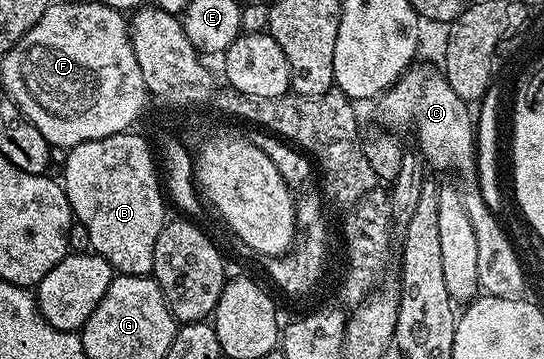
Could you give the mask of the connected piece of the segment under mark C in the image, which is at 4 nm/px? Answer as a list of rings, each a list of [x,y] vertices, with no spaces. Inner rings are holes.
[[[412,64],[392,87],[380,95],[377,115],[382,126],[397,129],[413,129],[417,137],[418,151],[430,168],[451,169],[457,173],[459,190],[463,197],[464,212],[470,218],[478,246],[478,286],[489,295],[504,299],[518,298],[524,291],[525,267],[514,251],[506,228],[501,227],[494,212],[488,209],[477,183],[475,167],[475,121],[468,102],[451,89],[445,75],[427,66]]]

